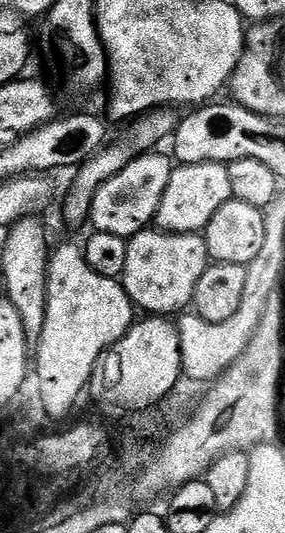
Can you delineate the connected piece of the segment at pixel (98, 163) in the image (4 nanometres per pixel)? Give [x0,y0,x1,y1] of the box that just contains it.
[63,109,177,225]

